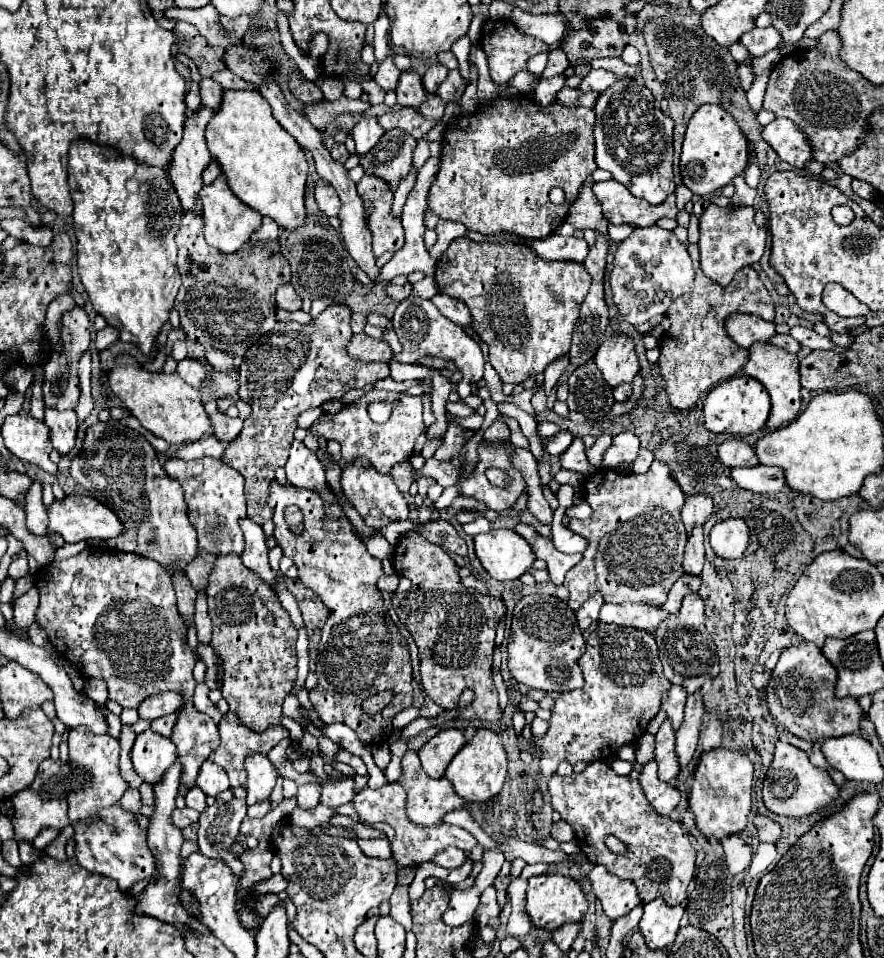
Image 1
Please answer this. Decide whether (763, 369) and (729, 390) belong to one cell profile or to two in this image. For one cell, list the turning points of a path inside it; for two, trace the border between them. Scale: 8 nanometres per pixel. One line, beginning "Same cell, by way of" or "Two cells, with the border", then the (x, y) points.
Two cells, with the border (745, 375), (761, 382), (769, 393), (771, 411), (765, 430)

